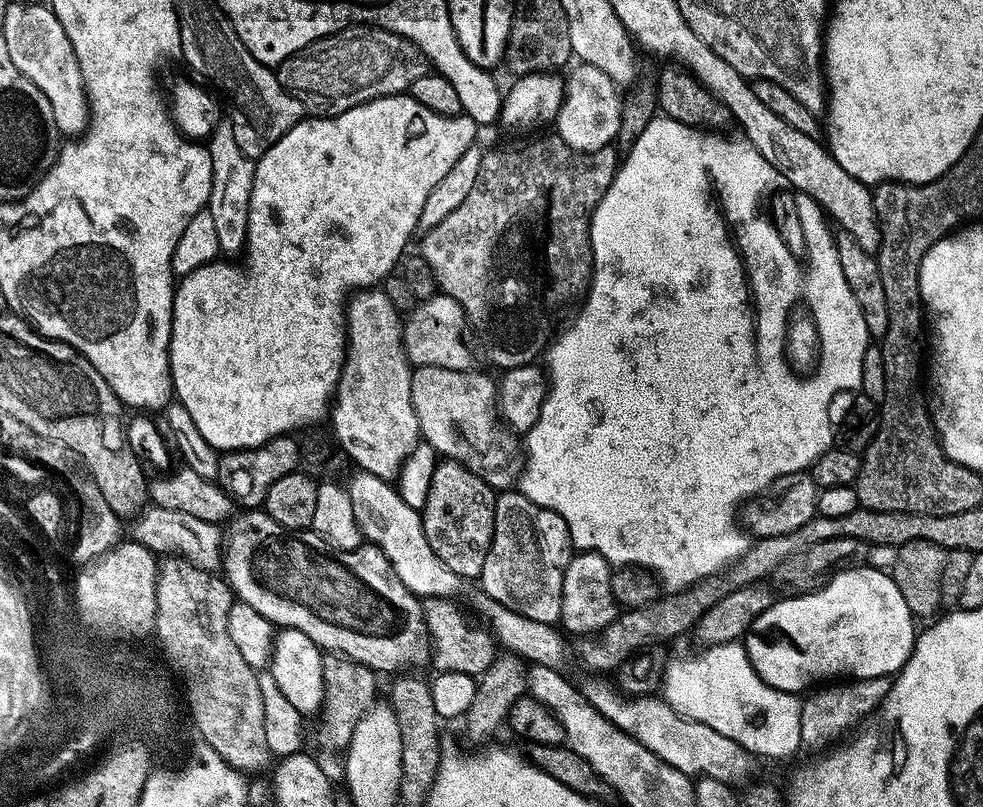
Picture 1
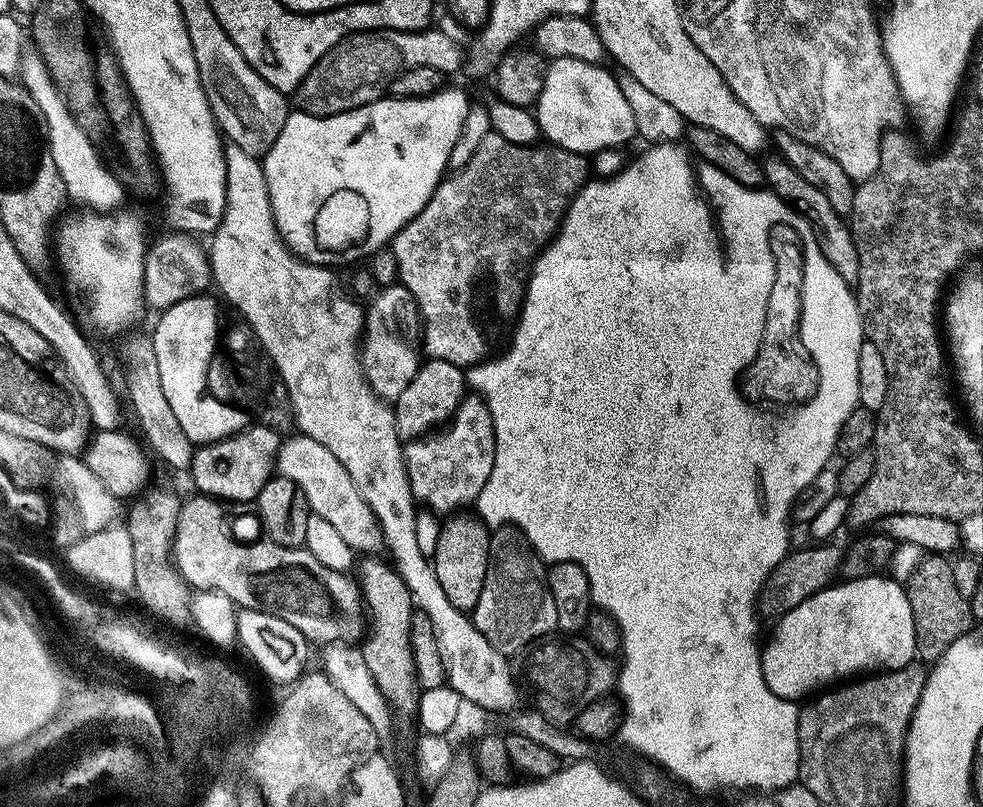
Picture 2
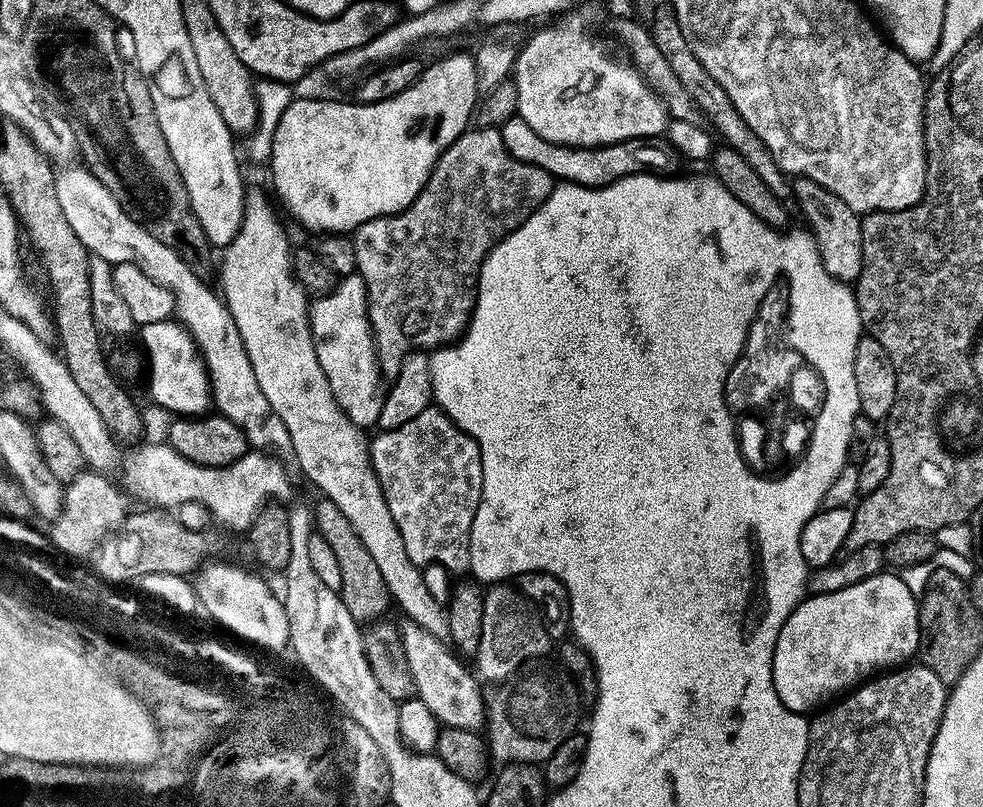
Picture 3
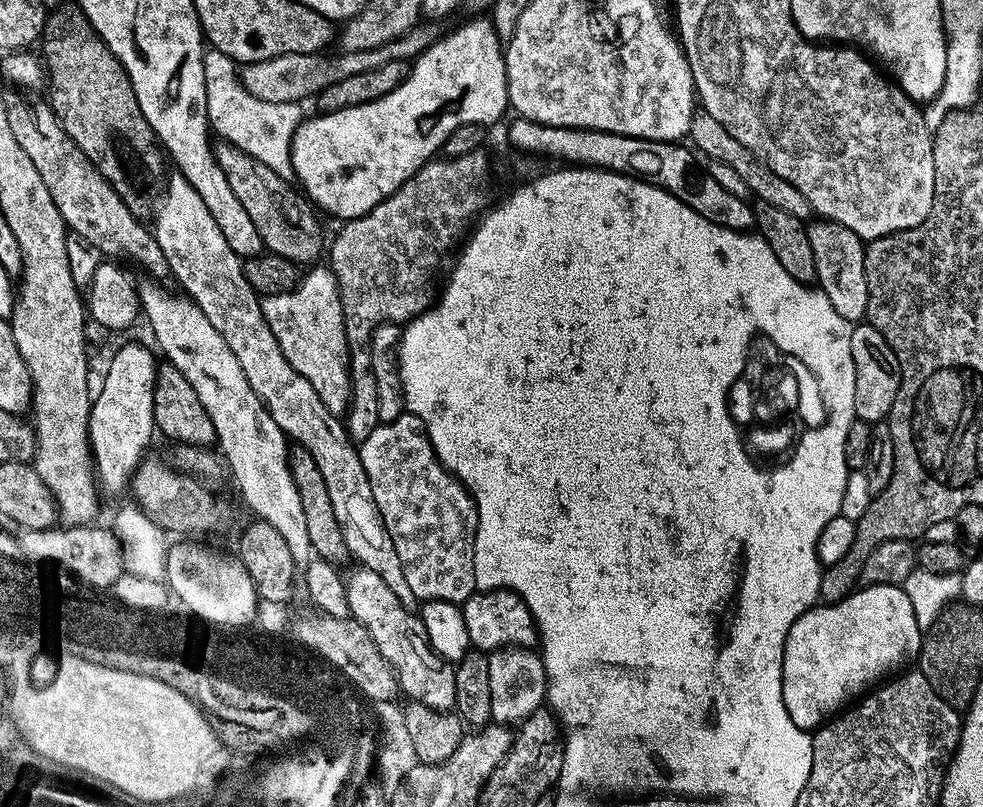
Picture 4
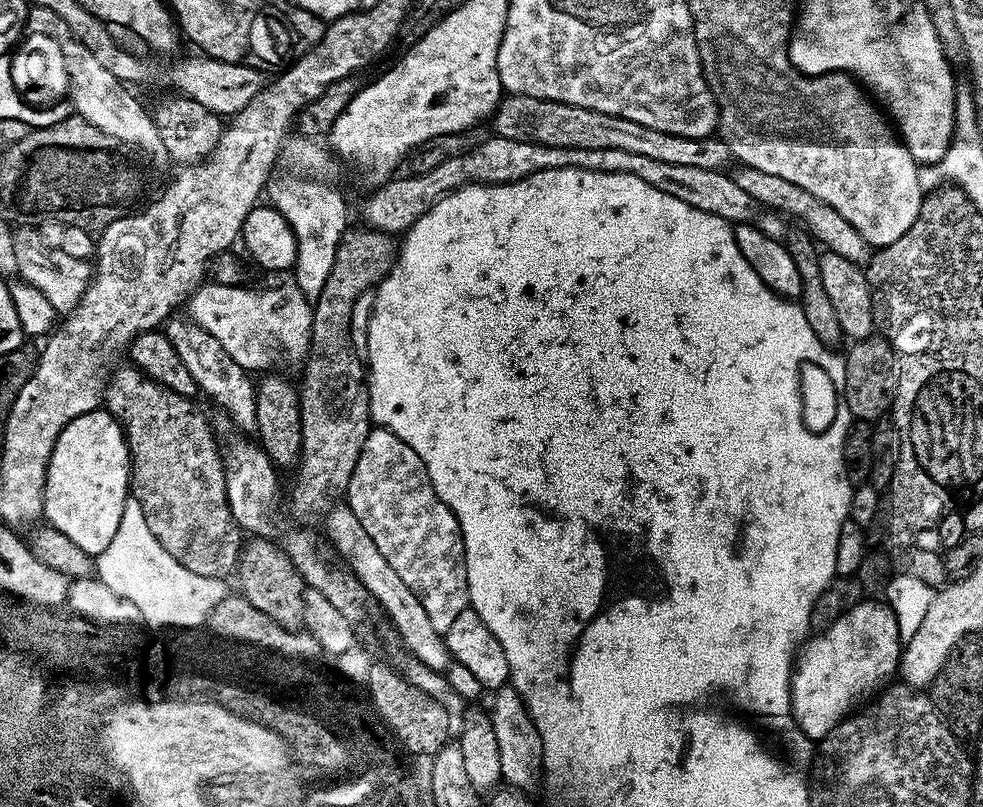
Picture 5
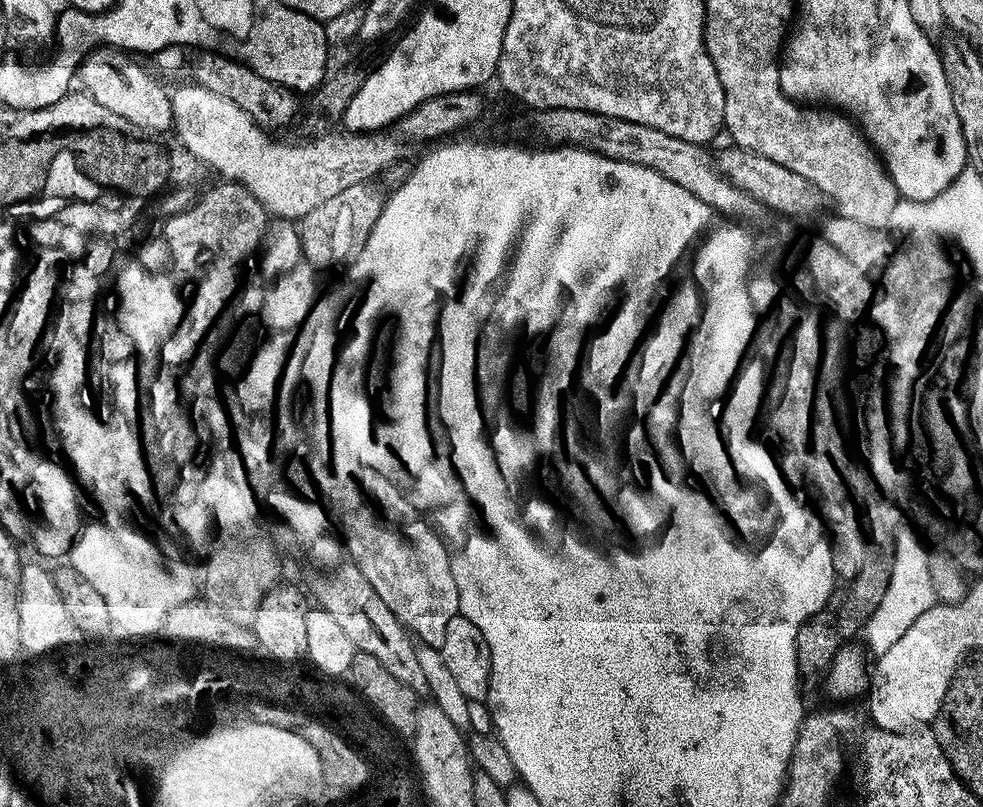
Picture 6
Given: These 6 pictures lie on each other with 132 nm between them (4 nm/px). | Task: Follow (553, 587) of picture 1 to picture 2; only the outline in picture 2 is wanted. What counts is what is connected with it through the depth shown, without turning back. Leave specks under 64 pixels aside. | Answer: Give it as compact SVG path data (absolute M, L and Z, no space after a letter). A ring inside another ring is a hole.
M500 530L491 537L482 598L471 609L472 625L500 652L523 653L529 646L557 631L558 606L550 594L548 568L516 530Z

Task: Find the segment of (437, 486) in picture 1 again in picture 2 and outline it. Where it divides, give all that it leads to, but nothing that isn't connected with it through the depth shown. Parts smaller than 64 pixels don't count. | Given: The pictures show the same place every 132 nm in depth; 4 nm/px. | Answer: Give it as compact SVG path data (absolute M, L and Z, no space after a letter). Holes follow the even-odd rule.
M468 514L449 515L441 523L438 546L431 566L452 605L461 610L471 610L475 608L478 598L482 598L482 586L486 582L490 555L490 528L475 515L464 515Z

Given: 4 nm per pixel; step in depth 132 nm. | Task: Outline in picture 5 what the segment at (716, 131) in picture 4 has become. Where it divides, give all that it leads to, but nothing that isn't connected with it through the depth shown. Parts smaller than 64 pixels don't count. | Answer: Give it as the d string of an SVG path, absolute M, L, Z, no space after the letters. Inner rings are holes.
M744 165L736 168L731 171L731 176L746 194L754 198L757 205L765 206L786 218L794 216L821 249L842 254L842 258L850 258L850 262L855 264L867 265L874 251L872 245L862 238L862 234L858 234L858 230L854 230L854 226L850 226L850 222L846 222L846 218L842 218L842 214L838 214L838 210L834 210L834 206L826 206L822 198L814 198L814 194L802 190L802 186L794 186L794 182L789 182L787 178L778 178L775 174L766 174Z

